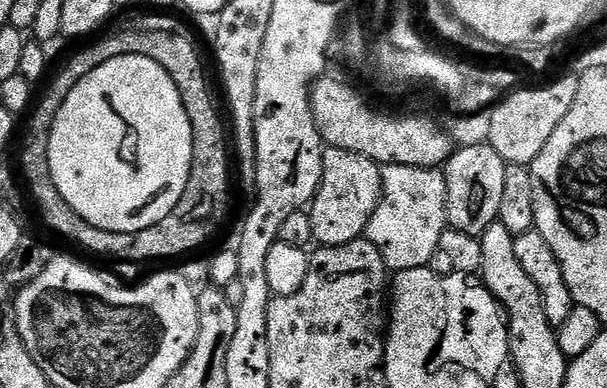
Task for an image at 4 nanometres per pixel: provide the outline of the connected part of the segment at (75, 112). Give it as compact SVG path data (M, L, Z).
M128 54L125 57L110 59L106 63L102 63L102 67L90 71L90 75L82 78L69 91L66 103L62 103L62 107L54 119L54 127L50 135L50 175L54 175L54 183L58 187L58 191L62 191L62 199L66 199L66 203L70 203L70 207L74 207L74 211L78 211L78 215L82 215L82 219L86 219L86 223L90 223L102 231L128 232L135 235L154 227L154 223L166 219L166 215L170 215L170 211L174 211L178 199L182 199L187 181L190 179L191 149L190 119L187 118L186 108L182 105L182 99L179 98L174 80L154 59Z

